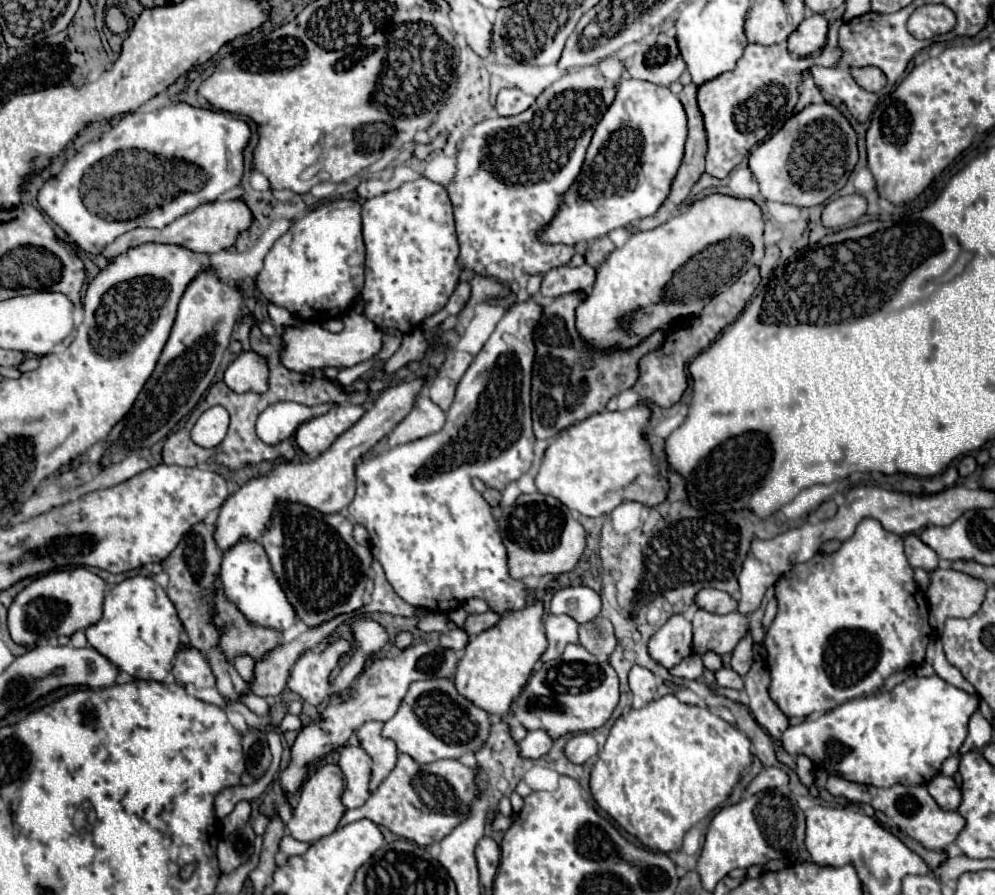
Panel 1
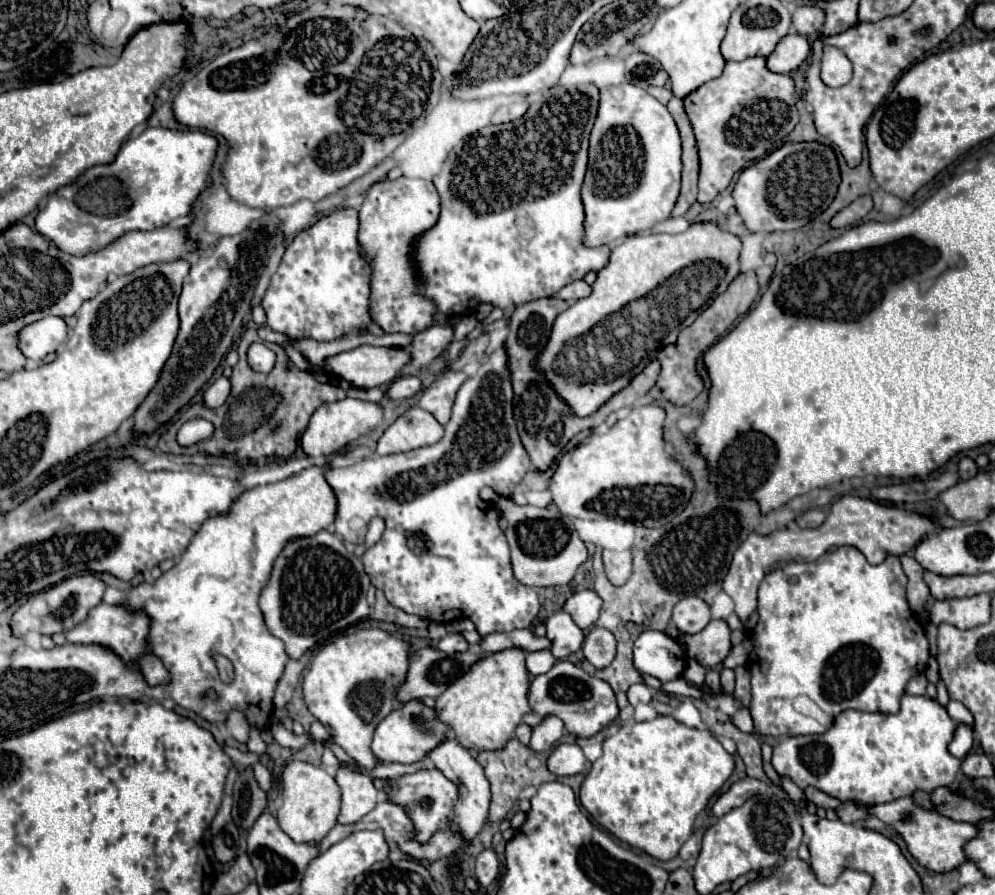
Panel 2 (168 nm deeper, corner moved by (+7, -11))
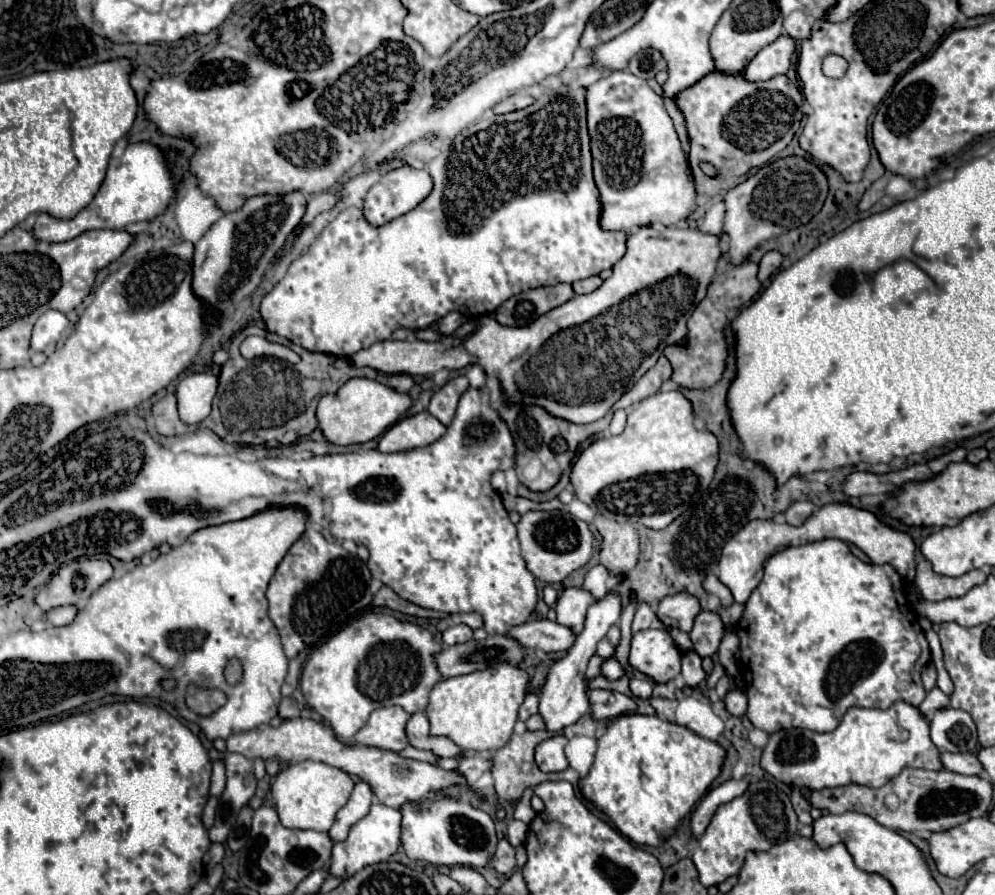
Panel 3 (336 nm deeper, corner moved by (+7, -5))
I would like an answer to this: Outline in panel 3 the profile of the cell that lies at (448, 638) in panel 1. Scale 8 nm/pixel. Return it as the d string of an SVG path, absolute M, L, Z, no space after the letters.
M453 625L447 631L443 631L443 643L445 645L457 645L467 643L473 639L473 629L467 625Z

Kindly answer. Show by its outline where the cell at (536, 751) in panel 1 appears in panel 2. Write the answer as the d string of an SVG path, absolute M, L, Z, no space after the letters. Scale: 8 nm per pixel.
M547 717L541 725L537 725L533 729L533 735L531 735L531 741L529 741L527 747L537 751L537 753L549 751L561 739L563 733L565 733L563 721L557 719L557 717Z

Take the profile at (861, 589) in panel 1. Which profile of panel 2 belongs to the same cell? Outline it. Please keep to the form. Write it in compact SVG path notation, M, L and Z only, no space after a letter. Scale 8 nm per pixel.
M839 547L833 553L827 553L823 557L819 557L813 563L787 563L783 567L773 569L761 583L759 587L759 623L753 629L753 639L755 639L755 651L753 651L753 661L747 663L749 671L751 671L751 693L753 693L753 701L751 701L751 719L755 723L755 731L763 737L781 737L781 735L813 735L813 733L823 733L827 729L827 725L819 723L813 717L801 715L793 709L793 699L797 695L807 695L809 699L813 699L825 713L829 719L833 719L835 715L839 715L845 709L857 709L857 711L879 711L879 713L897 713L899 711L899 699L903 695L903 689L907 685L907 681L925 671L927 667L927 659L929 659L929 645L927 645L927 637L925 637L925 629L921 625L921 621L915 617L915 613L911 613L907 597L905 597L905 587L907 587L907 577L901 569L899 557L897 555L887 555L883 563L879 565L871 565L865 555L857 549L857 547Z

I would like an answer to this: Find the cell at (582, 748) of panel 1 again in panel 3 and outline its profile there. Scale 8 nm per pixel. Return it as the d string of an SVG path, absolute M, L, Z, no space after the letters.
M557 735L557 737L551 737L547 741L541 741L537 747L535 747L535 763L541 771L545 773L551 773L551 771L563 771L567 769L567 759L563 757L563 745L567 743L565 737Z

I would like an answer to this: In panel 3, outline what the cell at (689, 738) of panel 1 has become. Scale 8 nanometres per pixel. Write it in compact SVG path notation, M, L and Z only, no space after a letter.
M621 715L613 719L607 731L599 737L595 763L587 777L579 781L579 789L587 801L603 811L615 827L639 845L661 845L669 837L681 819L693 809L693 805L707 793L709 785L721 771L725 751L715 741L707 741L677 723L669 723L657 715Z

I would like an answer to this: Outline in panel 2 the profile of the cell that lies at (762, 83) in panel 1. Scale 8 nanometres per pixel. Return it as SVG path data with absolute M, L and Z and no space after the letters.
M751 57L745 61L729 61L719 79L705 83L703 87L699 87L697 91L685 97L685 111L693 125L697 147L699 147L699 159L701 159L697 201L701 203L713 201L721 191L729 187L735 173L743 171L753 161L765 157L767 153L771 153L773 149L781 147L787 141L789 133L799 121L793 93L795 93L795 81L789 75L769 71L765 57Z

